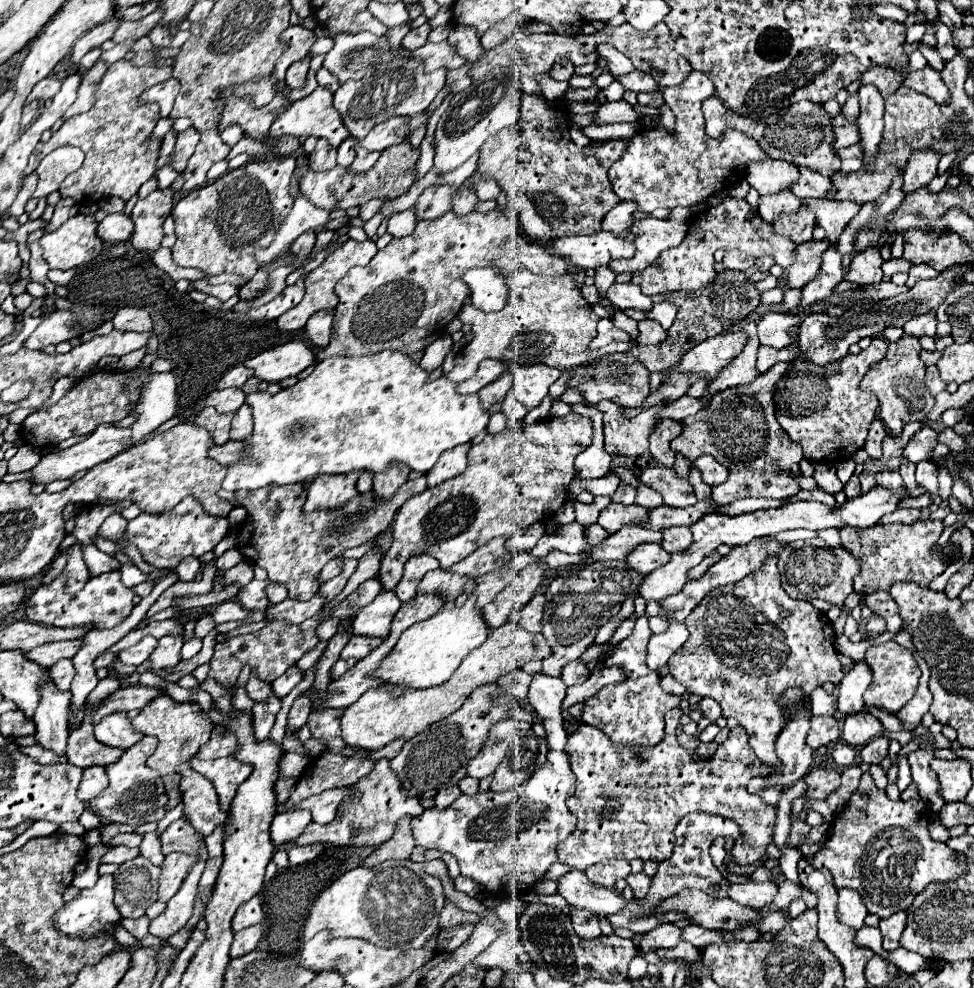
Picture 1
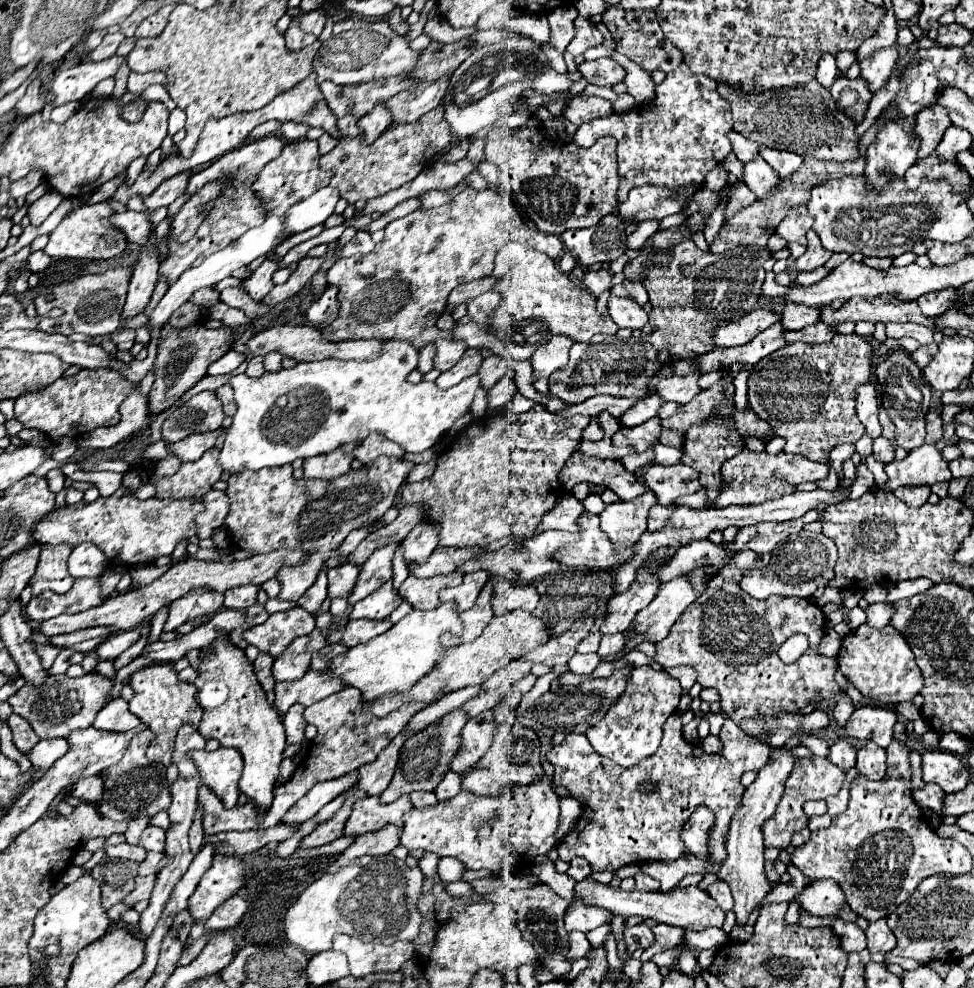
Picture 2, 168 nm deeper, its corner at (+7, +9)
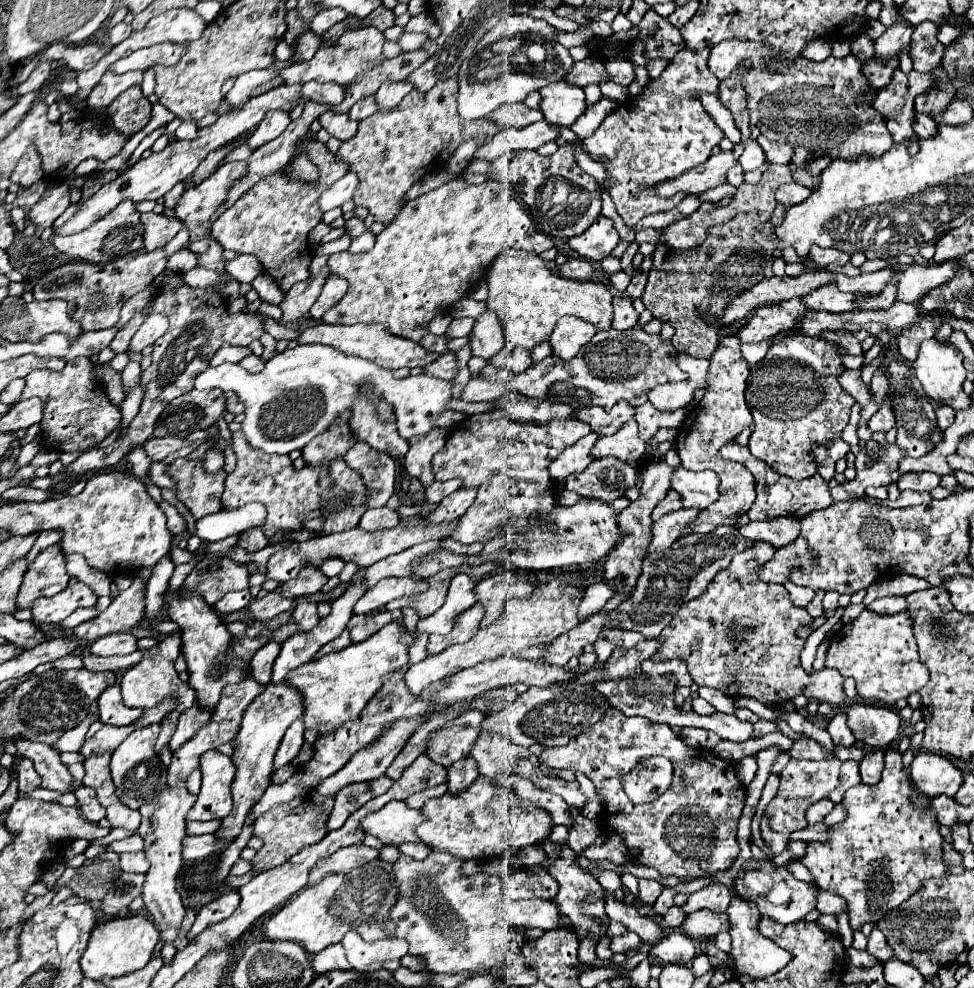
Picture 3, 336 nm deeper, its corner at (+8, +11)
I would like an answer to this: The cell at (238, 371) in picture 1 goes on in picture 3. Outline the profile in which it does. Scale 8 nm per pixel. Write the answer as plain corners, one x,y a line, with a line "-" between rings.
224,344
224,346
214,354
214,358
210,360
210,366
218,366
218,364
224,364
224,362
240,362
242,358
246,358
246,356
250,356
250,354
252,354
250,348

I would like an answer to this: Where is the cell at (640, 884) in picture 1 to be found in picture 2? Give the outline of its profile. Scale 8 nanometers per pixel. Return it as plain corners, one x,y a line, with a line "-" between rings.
639,872
637,876
635,876
635,888
637,890
643,890
643,892
659,892
659,882
657,880
653,880
651,876
647,876
647,874
643,874
643,872

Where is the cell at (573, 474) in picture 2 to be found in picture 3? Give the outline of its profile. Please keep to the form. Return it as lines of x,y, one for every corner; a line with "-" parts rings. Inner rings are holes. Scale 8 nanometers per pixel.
614,458
592,460
590,466
564,480
566,490
576,492
586,498
596,498
600,502
612,502
638,482
638,470
626,462
616,462
-
610,474
616,474
614,478

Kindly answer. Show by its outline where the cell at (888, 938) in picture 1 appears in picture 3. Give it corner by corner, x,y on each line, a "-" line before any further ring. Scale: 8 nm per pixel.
876,926
872,928
872,934
870,934
870,938
868,938
866,950
868,950
874,958
878,958
878,960
882,960
882,962
886,962
886,960
890,960
890,958
894,956
890,944
886,944
886,936
884,936

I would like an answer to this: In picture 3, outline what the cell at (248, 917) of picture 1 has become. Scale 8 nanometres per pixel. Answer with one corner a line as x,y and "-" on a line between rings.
228,892
216,900
212,900
210,904
206,904
198,916
196,916
196,922
194,926
190,928
188,932
188,938
194,938
196,934
200,934
204,928
220,922
220,920
226,920
228,916
232,916
232,912
238,908
240,904
240,894
238,892

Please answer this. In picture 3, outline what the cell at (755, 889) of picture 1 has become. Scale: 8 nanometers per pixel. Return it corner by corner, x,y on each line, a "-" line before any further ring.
712,882
708,886
704,886
702,890
690,894
686,904
682,906
682,910
686,914
700,910
700,908
708,908
708,910
714,910
714,912
726,912
728,904
730,904
728,886
724,886
722,882

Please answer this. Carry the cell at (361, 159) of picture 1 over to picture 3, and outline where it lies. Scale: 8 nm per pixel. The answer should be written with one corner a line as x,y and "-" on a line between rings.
394,82
394,84
382,84
382,88
376,92
376,106
378,110
388,110
388,108
396,108
400,104
400,100
412,90
412,84
404,82

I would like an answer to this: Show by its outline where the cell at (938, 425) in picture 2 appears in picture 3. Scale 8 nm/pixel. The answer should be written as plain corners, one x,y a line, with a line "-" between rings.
948,406
936,408
936,420
938,420
938,426
940,426
942,430
948,428
948,426
954,422
954,410
948,408

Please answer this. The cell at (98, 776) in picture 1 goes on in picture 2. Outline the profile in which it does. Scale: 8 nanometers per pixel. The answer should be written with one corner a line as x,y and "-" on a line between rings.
89,776
71,786
71,796
79,798
81,802
89,802
99,806
103,800
103,780
99,776

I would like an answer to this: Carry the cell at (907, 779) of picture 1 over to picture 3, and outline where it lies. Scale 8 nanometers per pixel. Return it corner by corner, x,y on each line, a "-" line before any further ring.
854,704
846,714
856,740
862,740
870,748
884,750
900,734
900,716
888,708

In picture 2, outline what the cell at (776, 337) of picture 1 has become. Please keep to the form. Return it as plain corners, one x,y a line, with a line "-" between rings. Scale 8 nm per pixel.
779,302
773,306
773,310
781,314
781,324
787,330
801,330
821,318
819,308
809,308
809,306
801,306
793,302

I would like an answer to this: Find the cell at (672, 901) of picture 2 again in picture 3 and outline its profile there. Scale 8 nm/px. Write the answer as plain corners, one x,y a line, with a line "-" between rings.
702,908
700,912
686,914
680,930
690,938
716,936
722,930
730,930
728,914
720,914
720,912
712,912
708,908

